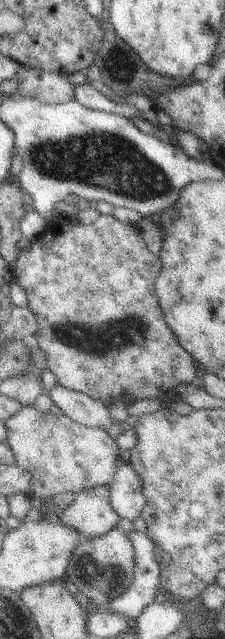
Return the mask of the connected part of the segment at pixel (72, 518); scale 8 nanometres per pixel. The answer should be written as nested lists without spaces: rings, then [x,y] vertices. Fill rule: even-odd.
[[[109,485],[81,491],[62,515],[63,524],[80,530],[81,544],[109,534],[122,519],[114,507],[112,487]]]

